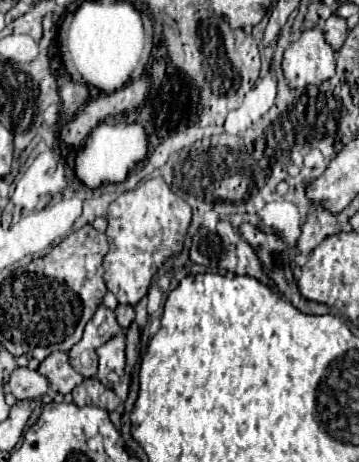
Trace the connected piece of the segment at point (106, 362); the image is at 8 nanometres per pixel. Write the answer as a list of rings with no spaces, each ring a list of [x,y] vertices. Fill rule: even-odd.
[[[119,335],[101,345],[97,349],[97,357],[99,357],[97,379],[105,387],[113,389],[113,385],[125,375],[125,337]]]

